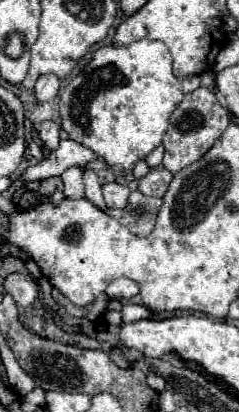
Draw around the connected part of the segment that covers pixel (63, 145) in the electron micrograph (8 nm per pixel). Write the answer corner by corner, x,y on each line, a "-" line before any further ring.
67,138
67,140
61,140
59,148
53,150
43,162
29,166
23,172
23,180
29,182
29,180
45,180
49,176
61,176
71,166
83,168
85,164
95,160
97,160
97,154
93,154
93,150

